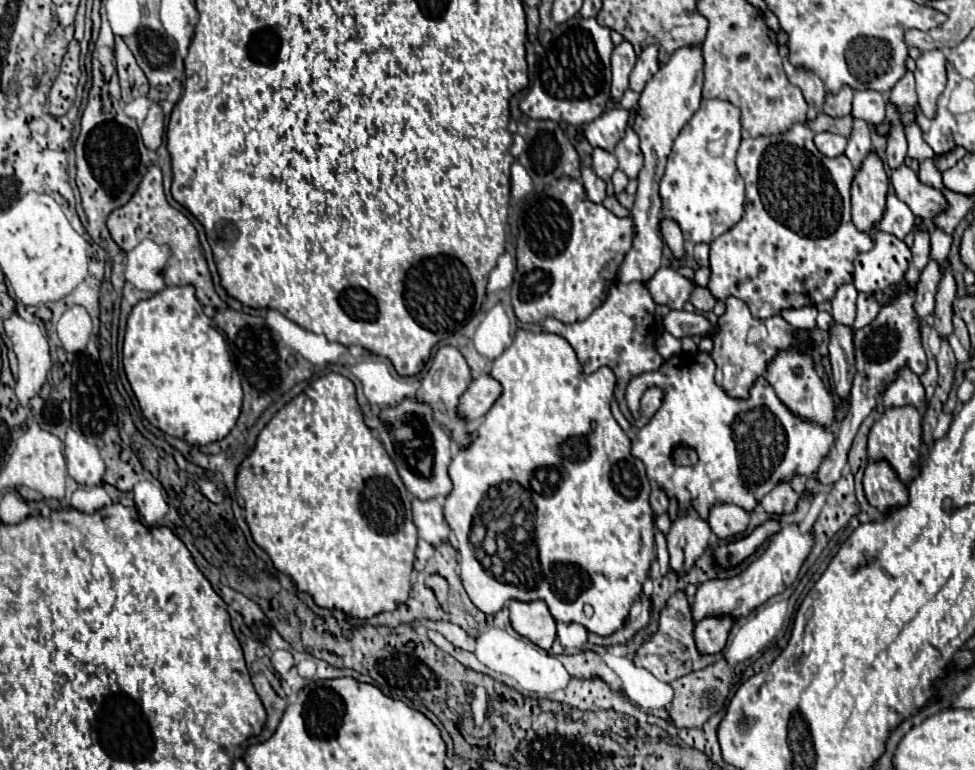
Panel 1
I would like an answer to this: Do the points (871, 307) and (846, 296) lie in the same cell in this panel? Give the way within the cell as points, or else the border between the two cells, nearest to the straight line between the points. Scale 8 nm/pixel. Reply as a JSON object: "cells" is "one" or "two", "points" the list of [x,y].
{"cells":"two","points":[[851,327],[851,324],[854,324],[854,319],[856,316],[857,298],[859,292]]}

